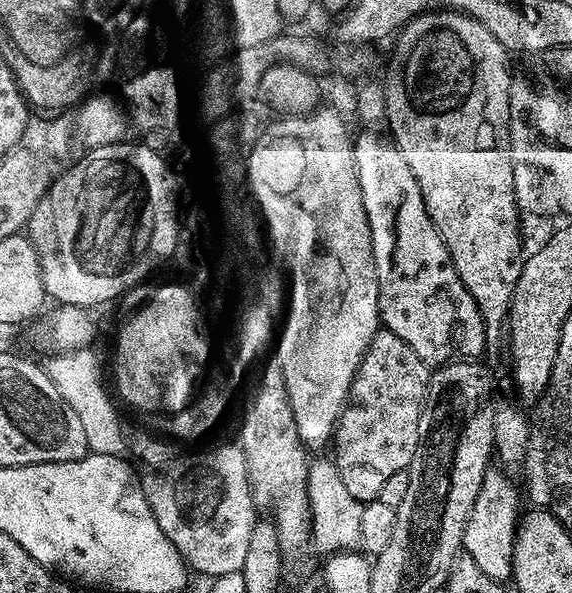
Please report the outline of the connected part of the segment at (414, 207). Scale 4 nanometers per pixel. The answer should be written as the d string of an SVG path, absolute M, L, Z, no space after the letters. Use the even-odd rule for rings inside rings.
M363 129L358 136L354 136L355 145L355 168L357 169L357 181L361 185L361 201L365 201L365 217L369 221L369 233L371 234L371 256L375 262L375 272L379 278L379 317L382 326L386 330L397 333L397 337L401 337L401 341L405 341L405 345L409 345L409 349L413 349L413 353L417 353L417 357L421 357L421 361L427 363L428 368L438 369L444 363L454 363L456 361L475 361L480 358L479 354L485 351L487 347L487 327L483 324L481 313L477 309L477 303L473 301L473 297L469 293L469 289L465 289L465 285L461 285L461 277L457 277L457 269L451 264L449 257L449 249L445 245L445 241L441 237L441 233L437 229L437 225L433 225L433 221L429 215L429 209L425 207L425 197L421 193L421 185L417 185L417 177L413 177L413 169L409 167L405 157L399 152L399 146L395 140L386 134L378 135L378 130Z

